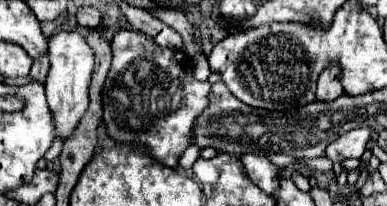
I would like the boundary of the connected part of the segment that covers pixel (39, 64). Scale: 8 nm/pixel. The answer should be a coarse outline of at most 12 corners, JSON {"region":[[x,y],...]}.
{"region":[[48,53],[34,60],[30,70],[32,80],[44,82],[50,60]]}

